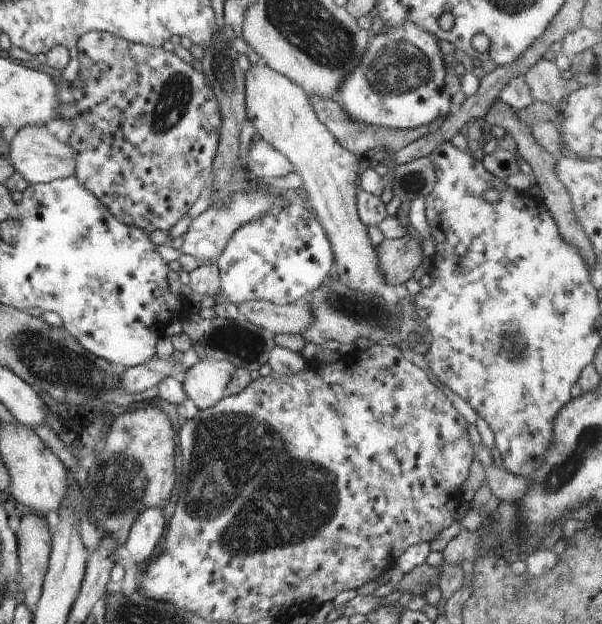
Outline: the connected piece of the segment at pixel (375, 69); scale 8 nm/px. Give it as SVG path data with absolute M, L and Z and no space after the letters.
M405 20L403 24L384 28L379 34L371 34L369 45L365 48L356 68L345 75L337 93L337 100L347 114L347 118L366 126L412 130L445 117L451 107L451 95L445 87L445 66L439 40L426 29Z

